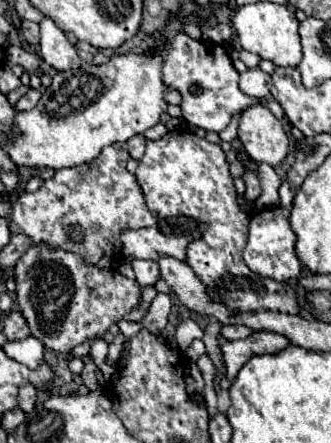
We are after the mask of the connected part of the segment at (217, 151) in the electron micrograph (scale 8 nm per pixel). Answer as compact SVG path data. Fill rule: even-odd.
M173 129L161 139L147 141L145 155L139 159L135 173L147 205L157 217L185 215L197 221L205 221L209 227L199 241L193 241L187 249L187 263L195 275L205 283L213 301L223 301L233 311L279 311L297 315L299 307L295 293L289 285L263 279L253 273L243 261L243 249L247 243L249 215L237 203L237 191L229 173L229 161L221 145L191 133Z

